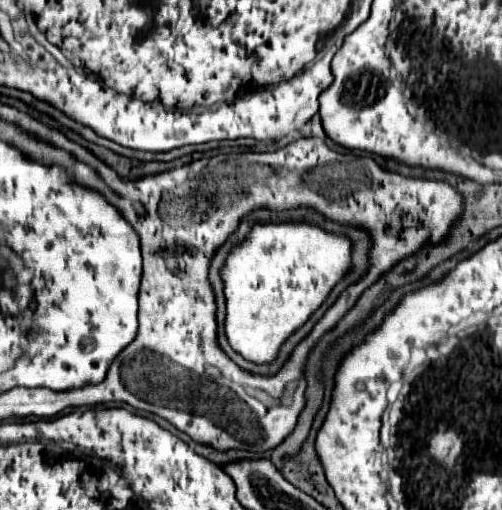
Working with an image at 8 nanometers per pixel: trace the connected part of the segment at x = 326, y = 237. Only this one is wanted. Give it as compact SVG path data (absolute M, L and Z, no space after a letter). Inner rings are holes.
M288 221L282 225L276 223L256 223L248 237L234 245L220 269L226 297L226 321L224 335L234 353L256 365L274 363L284 341L300 329L312 313L328 299L330 291L352 273L352 243L346 235L334 235L318 225L306 221Z

